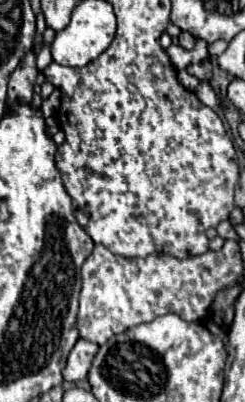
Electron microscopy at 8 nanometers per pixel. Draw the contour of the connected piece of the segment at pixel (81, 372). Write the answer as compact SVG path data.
M79 339L79 341L75 343L75 347L71 349L71 353L69 353L67 367L65 367L65 371L63 371L65 381L87 379L87 373L89 373L89 367L91 367L91 361L93 361L97 349L99 349L99 345L95 345L93 341L83 341L83 339Z

